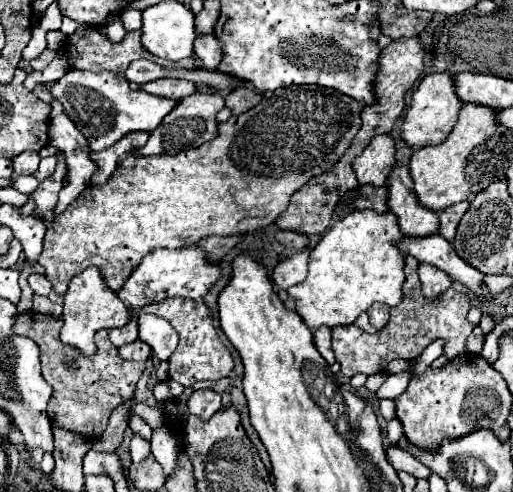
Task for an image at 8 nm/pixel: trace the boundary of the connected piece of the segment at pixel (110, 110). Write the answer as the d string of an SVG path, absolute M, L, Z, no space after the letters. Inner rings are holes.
M68 69L62 79L50 85L50 95L54 95L62 105L64 113L74 121L80 133L88 139L92 151L102 151L120 141L126 133L132 131L154 131L162 119L176 107L176 101L166 97L150 95L142 89L130 89L124 75L100 71L78 71Z

